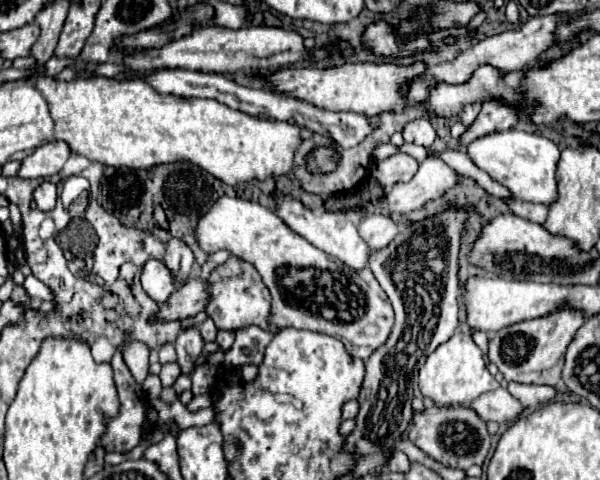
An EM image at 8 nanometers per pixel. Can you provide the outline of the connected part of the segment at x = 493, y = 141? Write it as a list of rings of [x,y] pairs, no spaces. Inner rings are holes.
[[[512,128],[472,140],[472,144],[468,144],[468,156],[492,180],[506,186],[514,198],[524,202],[546,204],[546,206],[550,206],[556,200],[554,174],[556,174],[556,162],[560,158],[560,150],[552,140],[540,134],[530,134]]]

